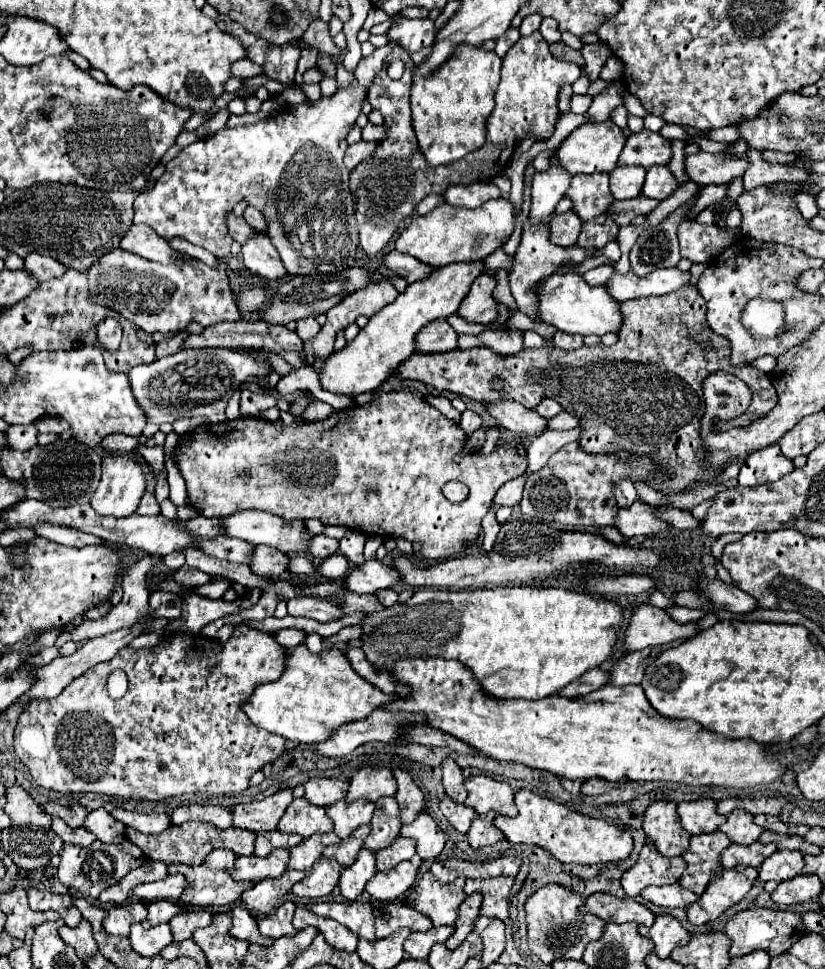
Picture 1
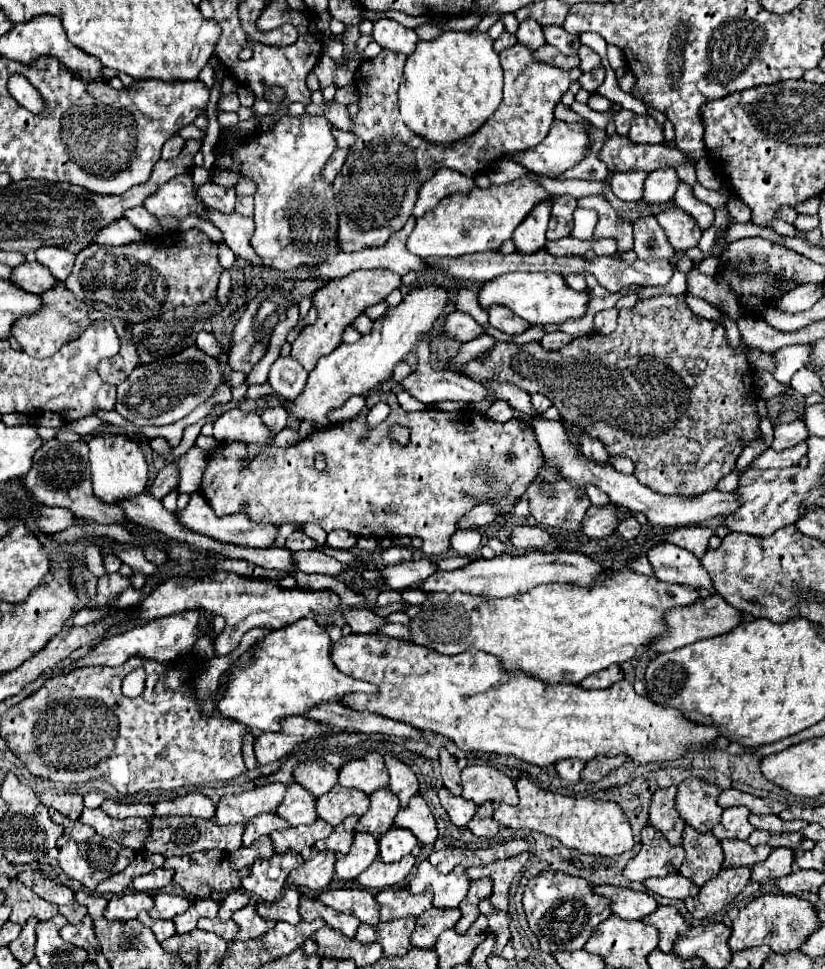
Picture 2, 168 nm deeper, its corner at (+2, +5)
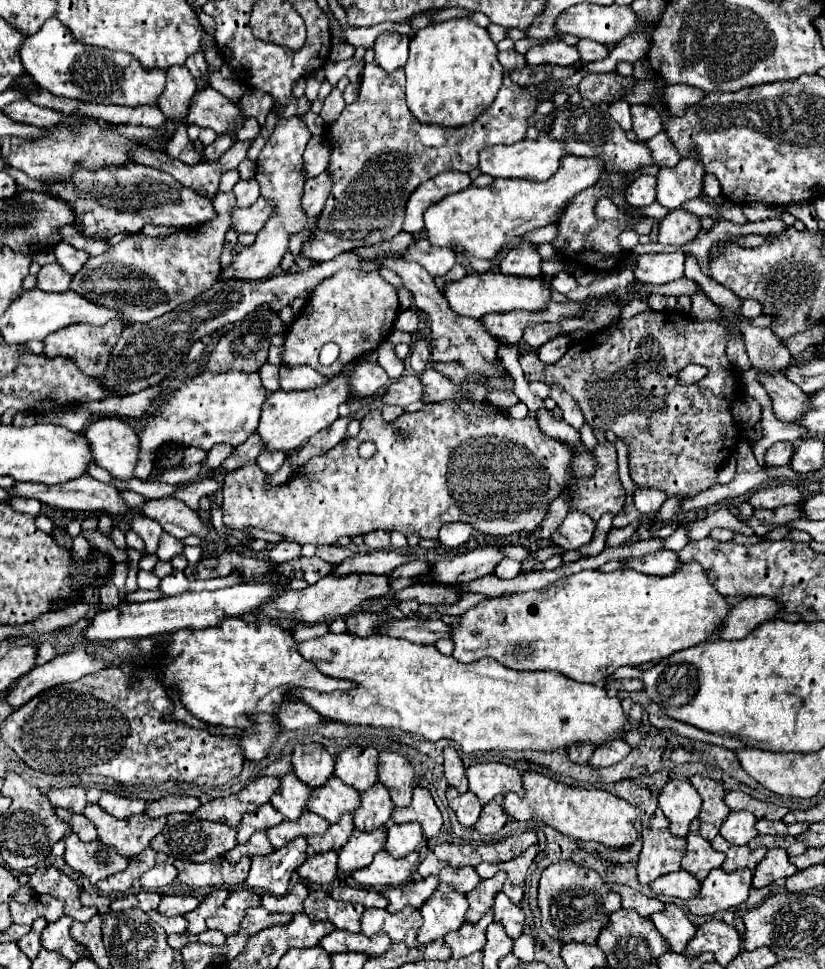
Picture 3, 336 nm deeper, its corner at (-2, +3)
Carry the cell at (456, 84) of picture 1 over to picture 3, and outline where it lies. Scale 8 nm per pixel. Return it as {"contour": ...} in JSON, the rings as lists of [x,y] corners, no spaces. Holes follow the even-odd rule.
{"contour":[[[459,18],[459,20],[431,22],[427,28],[421,28],[411,38],[405,74],[407,74],[407,106],[413,112],[413,116],[423,124],[439,124],[455,128],[473,122],[481,112],[489,108],[489,104],[495,100],[501,88],[503,66],[497,60],[497,46],[489,38],[489,32],[469,18]]]}

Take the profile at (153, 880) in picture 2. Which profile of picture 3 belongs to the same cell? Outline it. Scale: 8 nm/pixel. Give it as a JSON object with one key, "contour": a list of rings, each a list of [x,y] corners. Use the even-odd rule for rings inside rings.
{"contour":[[[165,862],[165,864],[159,864],[159,866],[151,868],[151,870],[147,870],[139,878],[139,882],[141,882],[141,886],[145,890],[159,890],[159,888],[165,888],[167,884],[171,884],[175,878],[177,878],[175,866],[169,864],[169,862]]]}

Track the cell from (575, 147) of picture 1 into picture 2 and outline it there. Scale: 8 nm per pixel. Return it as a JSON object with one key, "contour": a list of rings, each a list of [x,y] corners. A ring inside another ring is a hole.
{"contour":[[[553,122],[549,136],[535,148],[519,152],[515,162],[541,176],[561,178],[569,168],[579,164],[591,152],[589,130],[583,124]]]}

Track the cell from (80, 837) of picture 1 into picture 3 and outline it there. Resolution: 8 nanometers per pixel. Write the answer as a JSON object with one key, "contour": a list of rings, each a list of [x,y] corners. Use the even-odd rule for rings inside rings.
{"contour":[[[57,808],[55,812],[57,812],[59,818],[63,818],[63,820],[71,826],[71,830],[73,830],[75,834],[79,834],[79,838],[81,838],[83,842],[91,842],[91,840],[97,838],[97,830],[95,830],[93,822],[87,820],[83,814],[73,814],[73,812],[67,812],[67,810],[63,810],[63,808]]]}

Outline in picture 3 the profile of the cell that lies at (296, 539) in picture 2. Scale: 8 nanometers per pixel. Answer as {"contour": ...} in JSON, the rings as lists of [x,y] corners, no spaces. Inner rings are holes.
{"contour":[[[285,540],[283,542],[277,542],[271,550],[267,550],[267,556],[273,562],[277,562],[277,564],[287,562],[287,560],[299,556],[299,554],[301,554],[301,546],[299,544],[293,544],[293,542],[285,542]]]}

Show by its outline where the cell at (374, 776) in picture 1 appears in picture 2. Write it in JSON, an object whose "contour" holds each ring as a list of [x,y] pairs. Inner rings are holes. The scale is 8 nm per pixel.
{"contour":[[[373,752],[365,758],[351,760],[339,770],[339,784],[345,788],[357,788],[365,794],[373,794],[375,790],[385,788],[389,782],[389,774],[385,768],[385,760],[381,754]]]}

